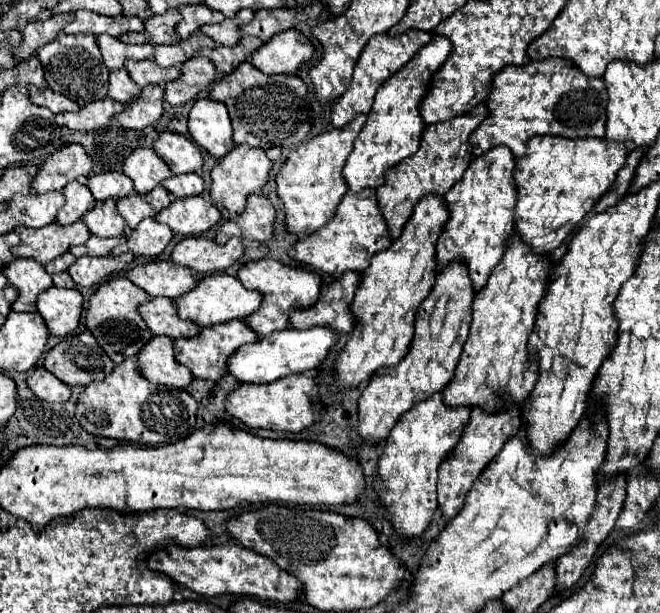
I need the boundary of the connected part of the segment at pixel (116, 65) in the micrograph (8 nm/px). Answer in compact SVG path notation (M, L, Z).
M99 35L97 45L101 49L101 57L109 69L121 69L125 63L125 43L111 35Z

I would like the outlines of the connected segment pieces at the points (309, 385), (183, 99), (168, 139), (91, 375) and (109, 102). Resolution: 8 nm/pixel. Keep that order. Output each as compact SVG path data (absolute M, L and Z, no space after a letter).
M293 375L269 385L237 385L233 393L225 399L225 411L245 423L251 429L271 429L283 433L297 433L313 425L323 411L323 405L311 407L311 395L317 393L315 381L307 375Z
M191 57L181 65L181 79L169 81L165 85L163 101L179 107L193 101L201 91L209 89L215 81L215 67L205 57Z
M169 131L161 133L153 149L159 153L159 157L169 165L169 169L175 175L193 173L203 165L203 157L197 145L179 133L169 133Z
M83 331L57 343L45 355L43 367L69 387L85 387L91 381L103 379L113 369L113 361L103 353L95 337L91 337L89 331Z
M101 99L81 107L77 113L65 113L63 119L71 131L93 131L105 127L113 115L121 113L121 109L125 109L123 103L113 99Z

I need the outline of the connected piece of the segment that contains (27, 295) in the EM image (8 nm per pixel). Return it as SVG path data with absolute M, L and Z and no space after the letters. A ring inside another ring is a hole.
M13 259L5 269L5 277L19 291L13 311L37 311L35 301L39 293L53 287L51 275L33 259Z

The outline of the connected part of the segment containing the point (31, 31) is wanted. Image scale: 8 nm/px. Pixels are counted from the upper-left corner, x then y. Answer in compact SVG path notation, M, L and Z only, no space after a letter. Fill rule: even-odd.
M53 15L47 21L31 21L25 25L23 29L23 41L17 49L13 49L13 57L15 61L25 61L27 57L33 57L35 51L41 45L51 43L57 33L69 23L73 21L73 15Z

